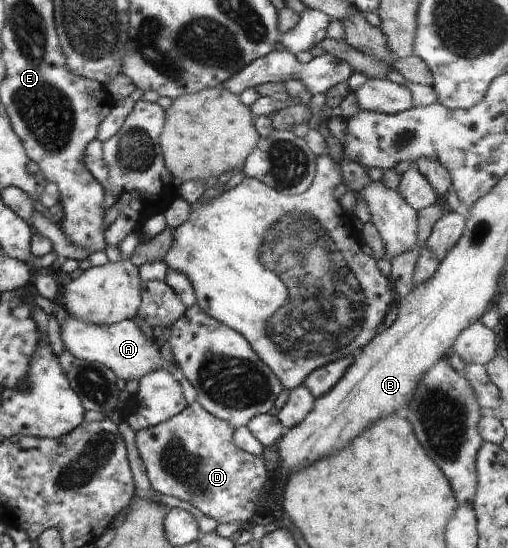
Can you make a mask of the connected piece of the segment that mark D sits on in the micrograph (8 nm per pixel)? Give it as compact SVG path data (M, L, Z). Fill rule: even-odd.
M193 404L176 416L153 427L139 430L135 435L136 446L145 466L151 487L160 494L167 494L190 502L202 514L213 518L217 523L246 524L257 510L256 502L266 486L268 474L262 456L254 456L239 449L233 441L234 429L229 422L216 418L200 404Z

